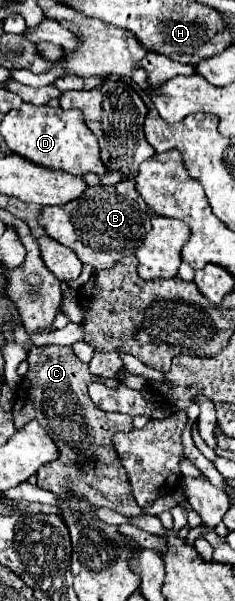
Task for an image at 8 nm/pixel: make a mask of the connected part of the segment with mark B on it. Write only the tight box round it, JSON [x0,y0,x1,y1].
[38,186,150,268]

